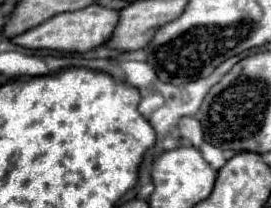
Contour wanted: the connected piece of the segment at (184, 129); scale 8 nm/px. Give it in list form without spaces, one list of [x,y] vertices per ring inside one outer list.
[[[181,118],[179,120],[179,132],[181,136],[191,142],[195,148],[199,148],[205,140],[203,140],[203,132],[201,132],[201,124],[197,118]]]

